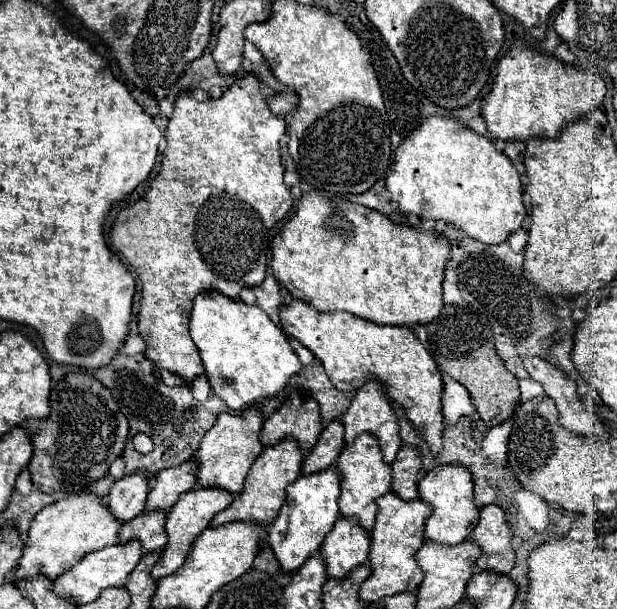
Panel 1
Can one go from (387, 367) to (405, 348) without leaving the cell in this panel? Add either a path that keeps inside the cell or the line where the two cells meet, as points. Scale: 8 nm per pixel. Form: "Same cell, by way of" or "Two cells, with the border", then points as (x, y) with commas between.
Same cell, by way of (395, 364), (398, 351)

